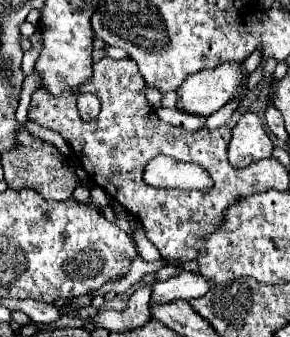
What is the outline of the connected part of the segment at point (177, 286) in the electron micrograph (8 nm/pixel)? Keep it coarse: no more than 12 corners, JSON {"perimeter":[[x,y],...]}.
{"perimeter":[[182,270],[156,282],[152,300],[192,300],[204,296],[212,282]]}

